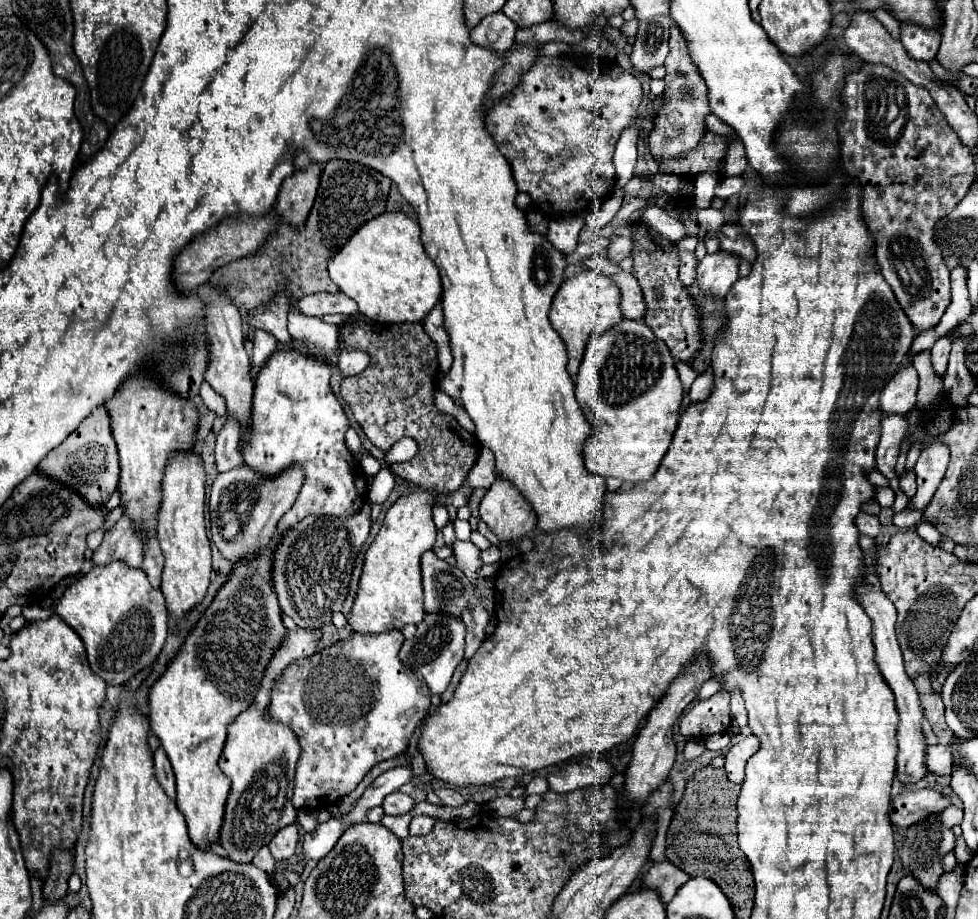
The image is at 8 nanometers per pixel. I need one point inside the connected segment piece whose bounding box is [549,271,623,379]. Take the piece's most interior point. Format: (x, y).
(587, 304)

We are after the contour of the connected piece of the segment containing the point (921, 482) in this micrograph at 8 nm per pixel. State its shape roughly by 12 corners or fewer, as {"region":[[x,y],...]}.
{"region":[[941,441],[923,447],[917,463],[917,495],[911,507],[923,511],[949,463]]}

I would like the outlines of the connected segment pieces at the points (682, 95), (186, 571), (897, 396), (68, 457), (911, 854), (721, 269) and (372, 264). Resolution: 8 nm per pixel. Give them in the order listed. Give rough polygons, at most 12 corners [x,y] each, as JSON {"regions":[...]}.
{"regions":[[[671,29],[665,105],[649,135],[653,157],[697,147],[707,85]],[[179,453],[163,477],[157,537],[161,593],[183,619],[205,599],[201,455]],[[903,367],[883,389],[881,415],[915,407],[919,377]],[[95,407],[37,473],[103,507],[119,483],[107,411]],[[941,815],[913,823],[901,837],[899,861],[937,893],[943,857],[955,835]],[[727,251],[705,255],[697,283],[713,295],[727,295],[737,281],[739,259]],[[385,211],[329,259],[375,323],[423,321],[443,291],[417,219]]]}

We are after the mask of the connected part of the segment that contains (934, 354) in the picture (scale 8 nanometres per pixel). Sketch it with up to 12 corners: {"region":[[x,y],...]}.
{"region":[[937,339],[931,347],[931,363],[937,377],[947,371],[951,339]]}

